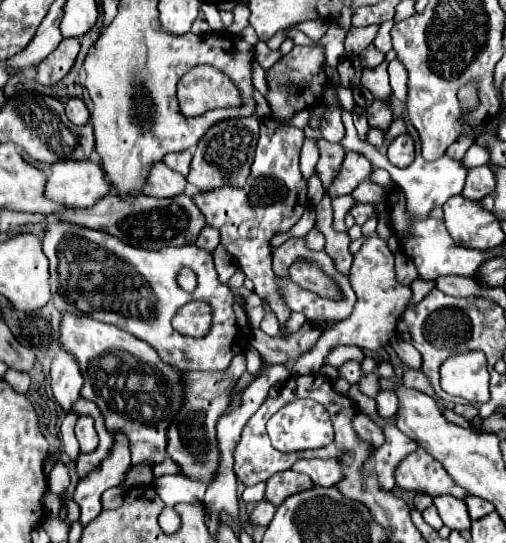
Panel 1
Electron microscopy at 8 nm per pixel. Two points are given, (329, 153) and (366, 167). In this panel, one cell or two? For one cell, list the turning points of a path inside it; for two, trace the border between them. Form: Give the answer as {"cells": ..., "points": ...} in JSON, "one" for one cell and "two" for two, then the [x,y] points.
{"cells":"two","points":[[325,189],[330,186],[334,176],[336,176],[337,171],[340,169],[341,163],[344,161],[345,151]]}

